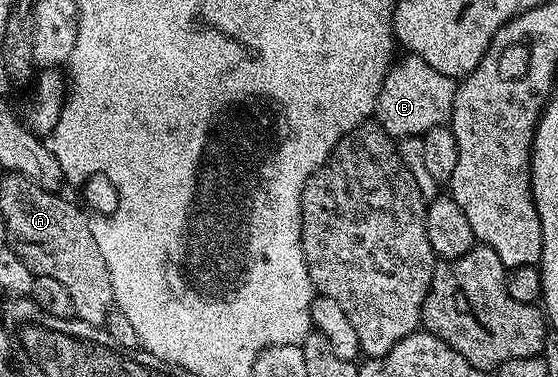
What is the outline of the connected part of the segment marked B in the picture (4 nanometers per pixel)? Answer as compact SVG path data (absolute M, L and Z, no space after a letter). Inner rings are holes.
M407 54L390 68L380 87L374 112L380 127L395 140L423 136L435 125L446 124L453 114L457 84L454 77L441 74L423 58Z

